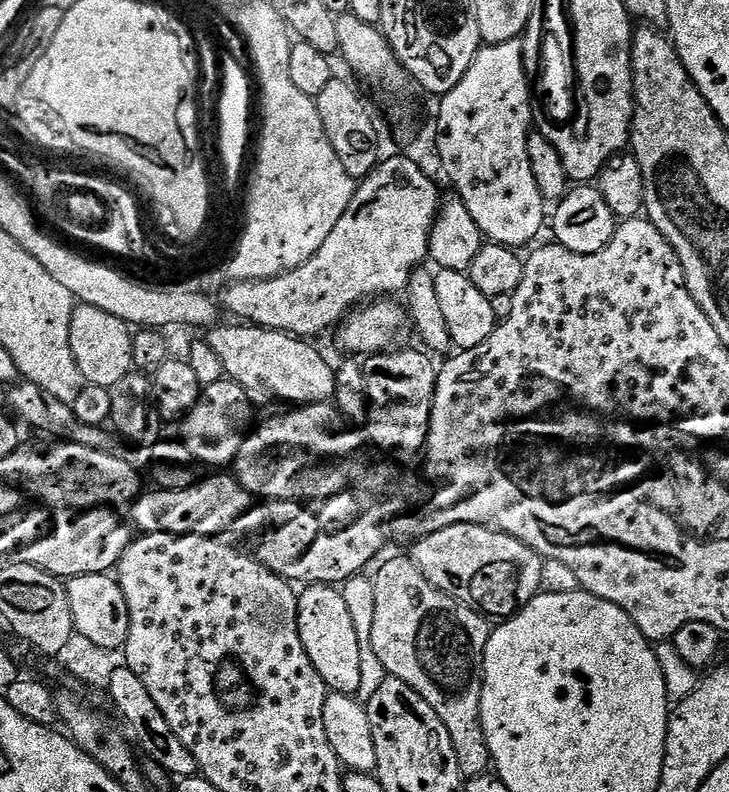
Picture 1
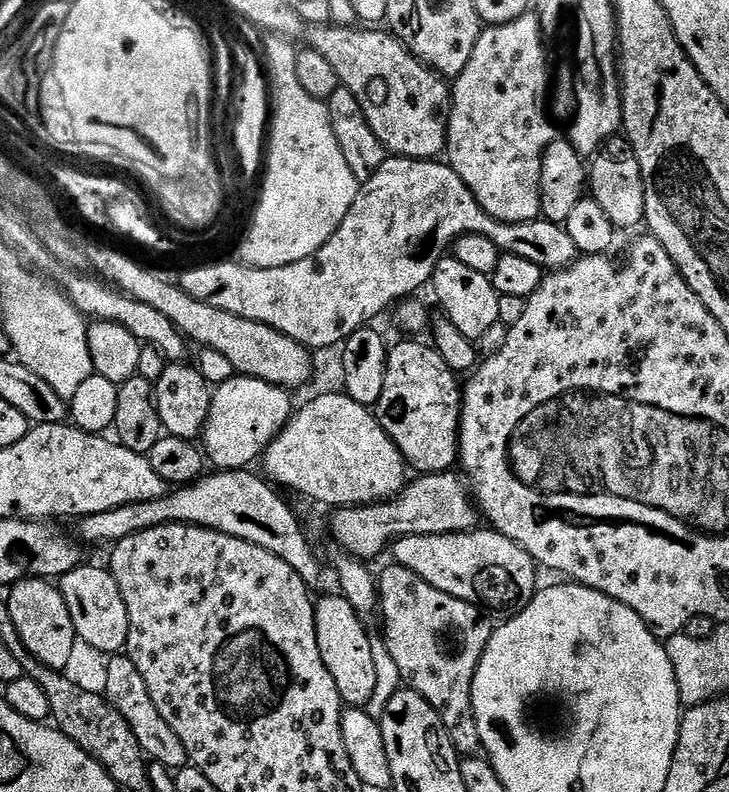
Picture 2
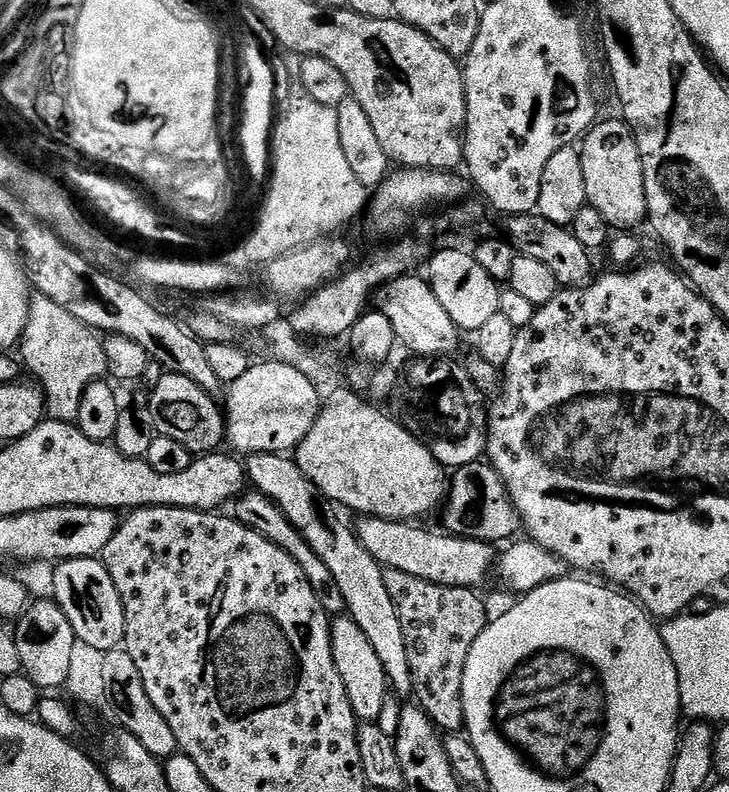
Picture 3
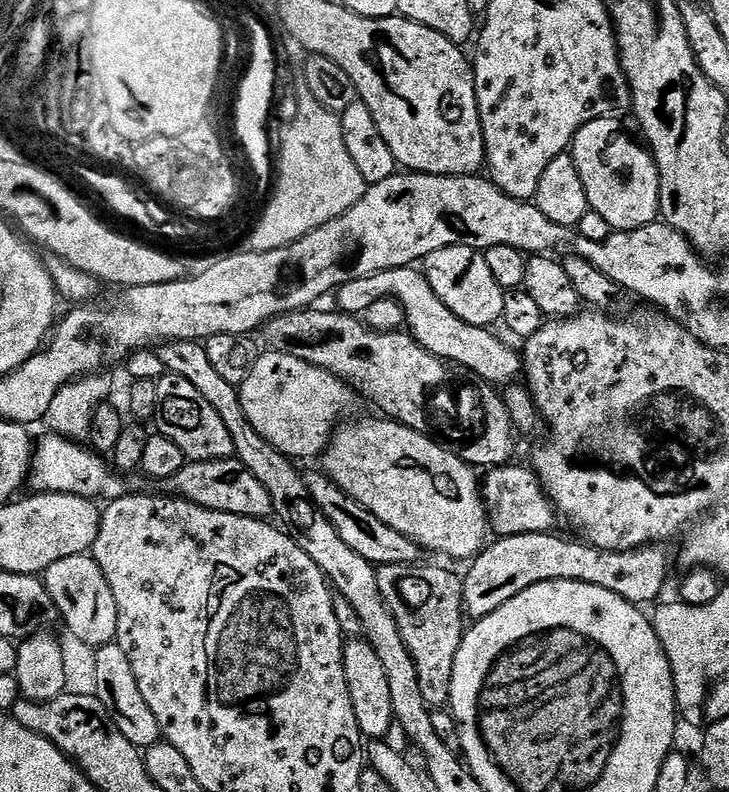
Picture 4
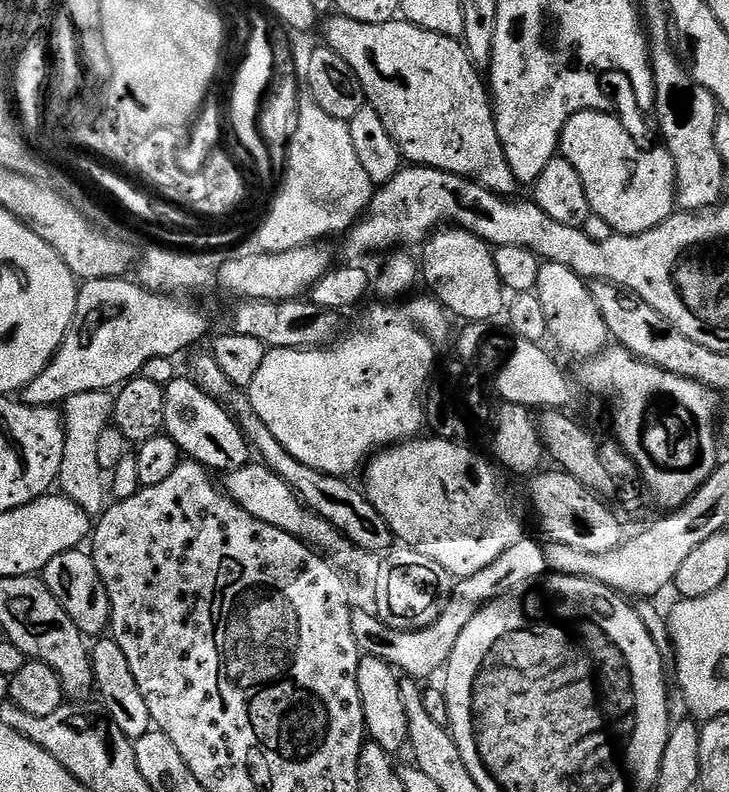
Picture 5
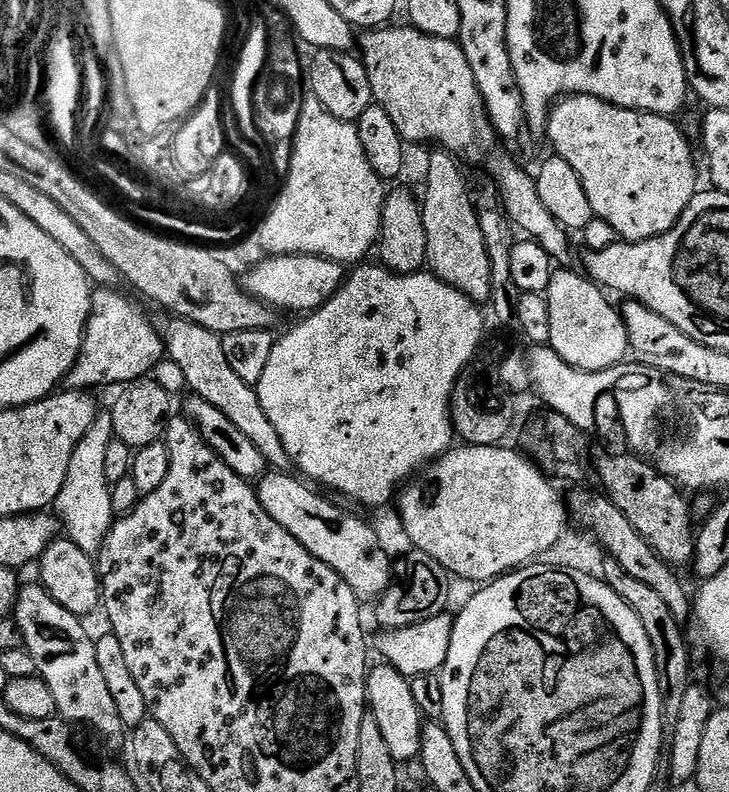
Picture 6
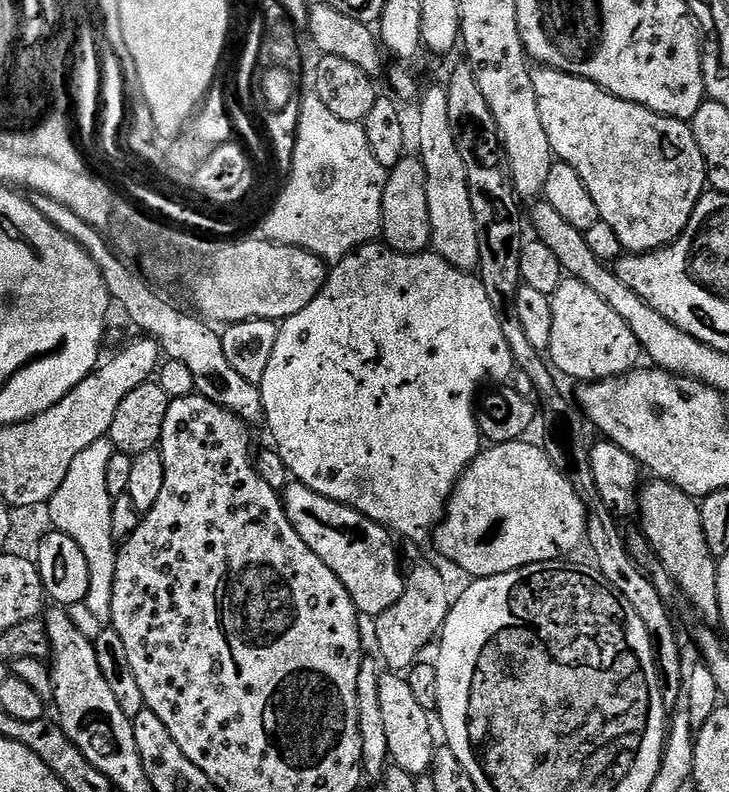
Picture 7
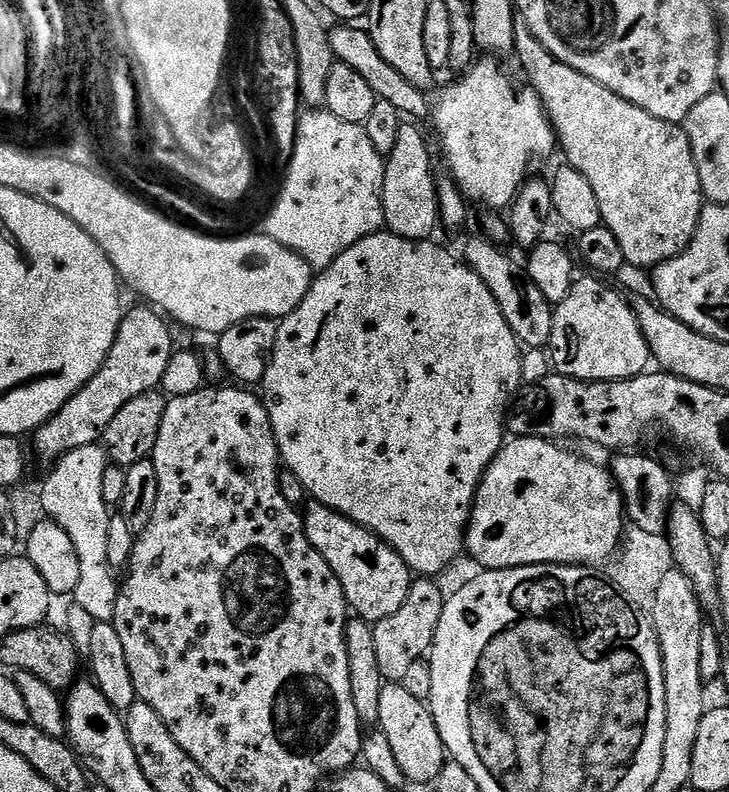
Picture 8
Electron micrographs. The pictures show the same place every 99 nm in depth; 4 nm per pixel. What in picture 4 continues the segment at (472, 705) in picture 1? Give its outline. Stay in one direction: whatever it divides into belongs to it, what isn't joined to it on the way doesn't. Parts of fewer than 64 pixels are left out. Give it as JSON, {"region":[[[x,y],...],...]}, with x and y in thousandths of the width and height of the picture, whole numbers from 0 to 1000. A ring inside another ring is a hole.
{"region":[[[523,712],[517,716],[519,745],[546,785],[546,795],[573,846],[573,866],[588,894],[608,895],[620,883],[623,831],[639,797],[636,734],[630,726],[593,712]]]}

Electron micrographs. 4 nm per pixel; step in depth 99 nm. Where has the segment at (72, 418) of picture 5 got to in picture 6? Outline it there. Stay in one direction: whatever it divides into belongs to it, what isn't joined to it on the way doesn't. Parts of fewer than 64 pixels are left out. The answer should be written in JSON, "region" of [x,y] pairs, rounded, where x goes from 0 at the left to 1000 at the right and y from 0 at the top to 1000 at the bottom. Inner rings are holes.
{"region":[[[143,518],[133,524],[130,533],[118,543],[112,558],[102,568],[102,578],[96,578],[96,593],[91,593],[91,609],[85,609],[85,619],[74,638],[75,650],[91,670],[92,681],[107,689],[118,701],[136,703],[137,691],[145,674],[154,668],[154,612],[145,604],[145,568],[155,554],[154,523]]]}

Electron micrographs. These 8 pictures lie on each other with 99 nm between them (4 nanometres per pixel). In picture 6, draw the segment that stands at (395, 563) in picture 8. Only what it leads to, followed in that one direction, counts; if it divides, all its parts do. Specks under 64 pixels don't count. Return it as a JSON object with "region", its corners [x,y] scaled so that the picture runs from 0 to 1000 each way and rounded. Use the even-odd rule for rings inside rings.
{"region":[[[368,593],[357,602],[351,628],[359,634],[365,649],[370,649],[370,654],[376,654],[387,669],[409,679],[409,684],[414,684],[414,689],[420,689],[431,705],[447,710],[453,720],[462,722],[469,735],[486,745],[490,758],[520,759],[540,731],[540,707],[532,703],[520,674],[486,648],[471,646],[427,610],[395,600],[401,598],[390,593]]]}

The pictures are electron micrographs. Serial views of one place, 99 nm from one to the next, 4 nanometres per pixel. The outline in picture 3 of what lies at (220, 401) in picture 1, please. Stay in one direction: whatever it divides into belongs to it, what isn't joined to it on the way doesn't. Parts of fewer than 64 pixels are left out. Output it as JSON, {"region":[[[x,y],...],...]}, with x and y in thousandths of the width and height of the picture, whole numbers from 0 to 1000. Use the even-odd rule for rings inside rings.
{"region":[[[376,453],[366,458],[347,458],[326,482],[311,486],[310,556],[325,566],[325,572],[399,572],[433,537],[433,524],[442,514],[442,496],[402,462]]]}

